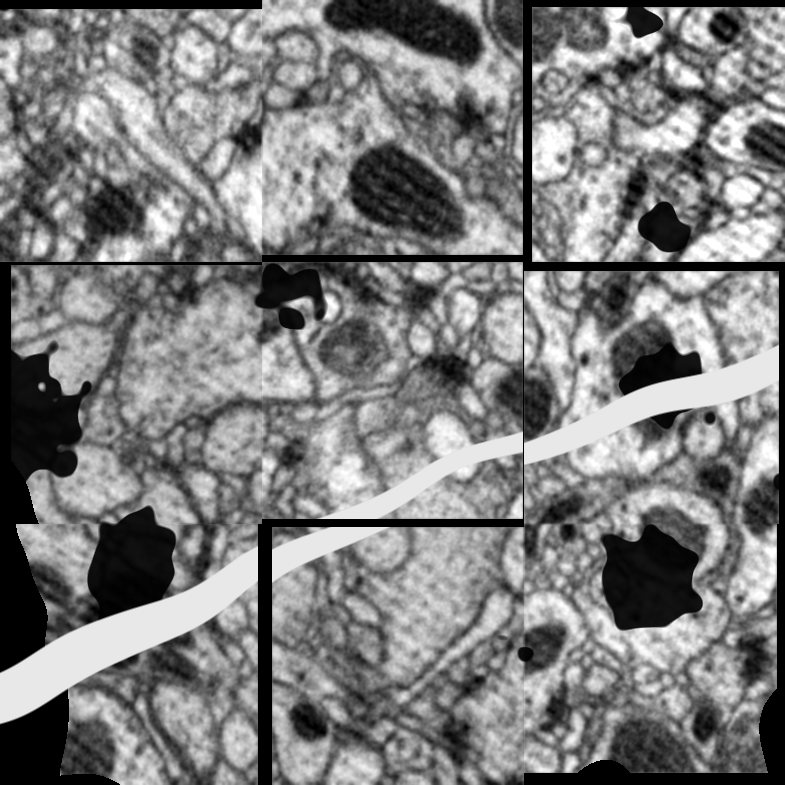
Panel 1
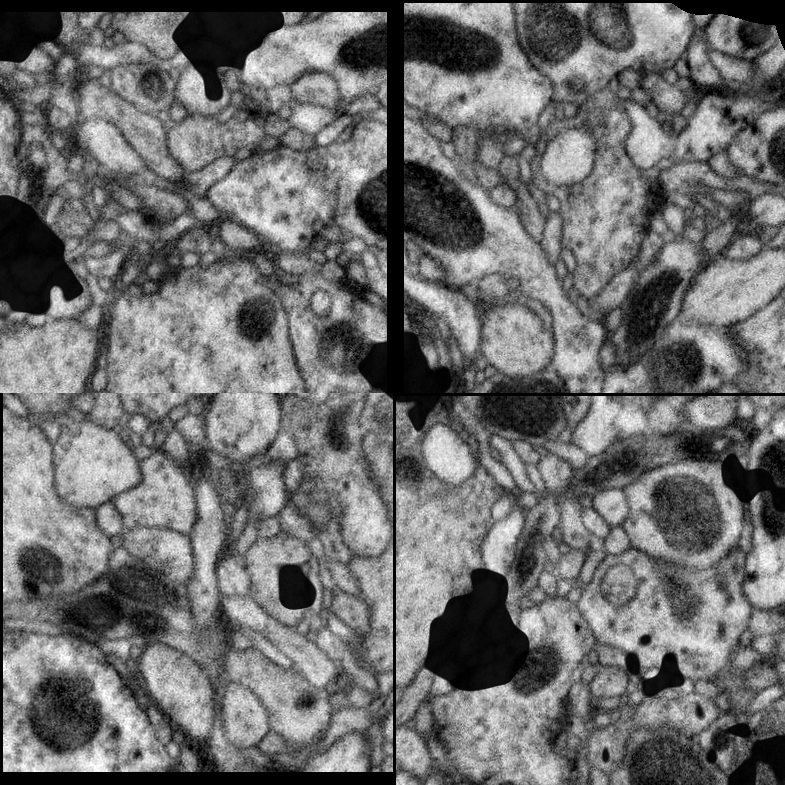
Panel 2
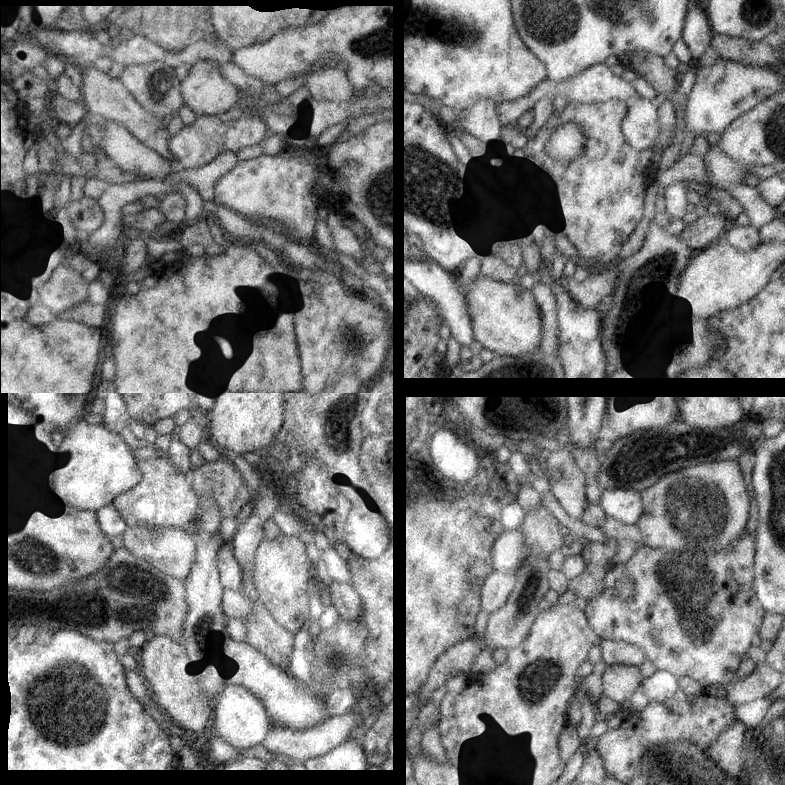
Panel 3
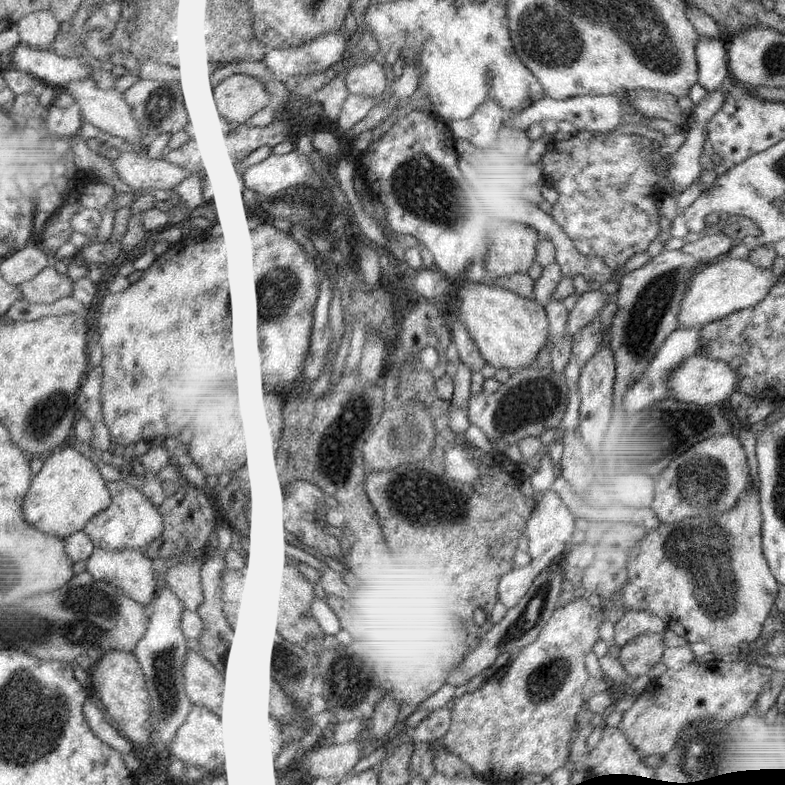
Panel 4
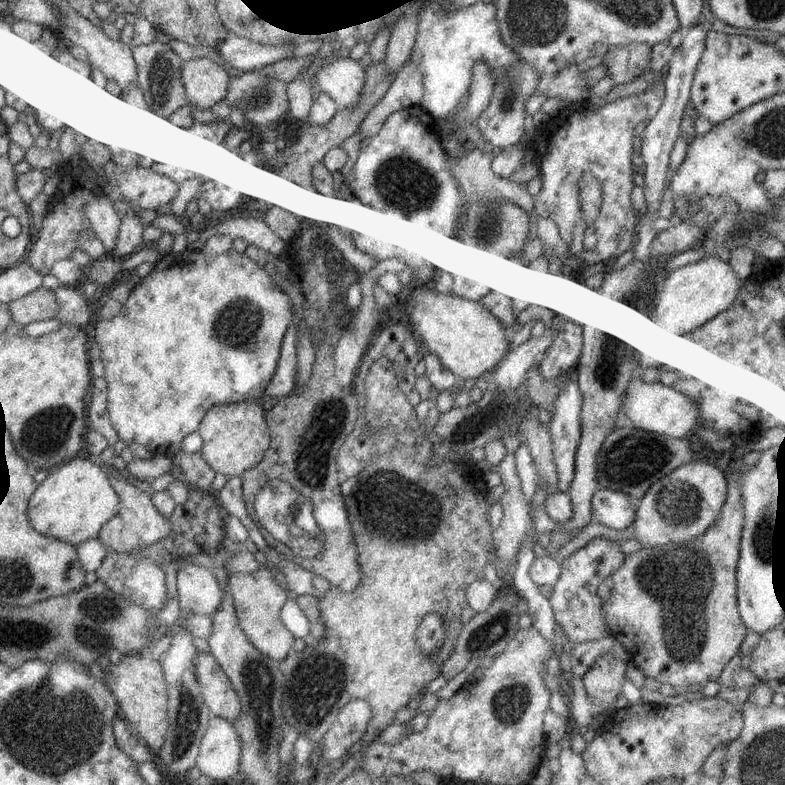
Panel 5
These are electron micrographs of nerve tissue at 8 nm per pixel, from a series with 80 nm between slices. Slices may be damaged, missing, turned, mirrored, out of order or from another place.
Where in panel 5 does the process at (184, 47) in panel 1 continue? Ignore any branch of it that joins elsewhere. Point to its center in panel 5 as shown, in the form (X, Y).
(204, 82)

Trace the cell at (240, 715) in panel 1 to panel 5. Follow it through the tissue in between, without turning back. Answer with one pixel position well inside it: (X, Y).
(218, 757)

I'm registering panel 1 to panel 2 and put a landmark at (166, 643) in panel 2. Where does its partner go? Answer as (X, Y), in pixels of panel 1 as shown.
(171, 677)

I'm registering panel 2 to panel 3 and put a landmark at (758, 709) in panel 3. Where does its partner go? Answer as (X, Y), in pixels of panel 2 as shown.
(748, 708)

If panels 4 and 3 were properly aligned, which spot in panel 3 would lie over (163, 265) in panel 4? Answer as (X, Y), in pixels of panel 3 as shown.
(167, 273)

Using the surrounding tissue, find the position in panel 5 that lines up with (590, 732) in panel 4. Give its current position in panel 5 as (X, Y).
(554, 756)

